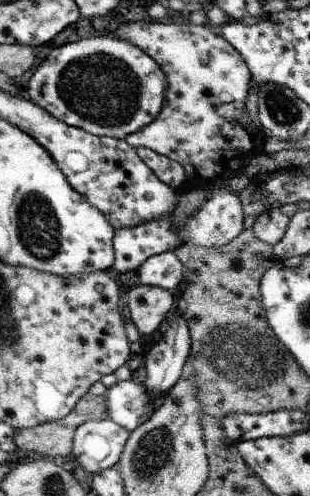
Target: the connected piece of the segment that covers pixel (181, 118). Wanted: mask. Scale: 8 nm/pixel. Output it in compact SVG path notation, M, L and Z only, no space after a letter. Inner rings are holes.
M137 21L121 24L112 34L113 38L129 42L151 56L167 78L161 112L148 126L127 134L125 142L133 149L144 147L179 162L185 170L186 188L198 187L210 192L183 228L175 227L172 213L165 218L151 218L139 226L114 230L115 260L110 271L116 276L137 272L151 256L181 246L178 245L181 240L184 244L211 248L227 245L239 236L244 230L243 208L237 194L229 190L227 180L250 170L245 158L255 152L265 152L268 135L252 123L246 111L247 87L251 82L248 67L233 46L209 26Z

